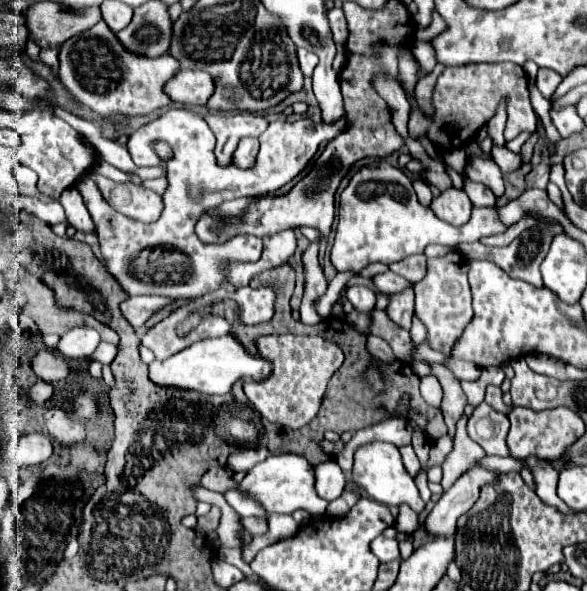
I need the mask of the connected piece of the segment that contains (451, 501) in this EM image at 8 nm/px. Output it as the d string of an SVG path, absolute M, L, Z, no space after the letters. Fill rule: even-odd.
M479 466L463 474L449 490L443 492L443 496L435 502L435 506L427 514L423 522L427 534L433 538L451 536L455 532L455 522L459 514L467 512L479 498L479 488L487 482L495 482L497 476L499 476L497 472L489 472Z

